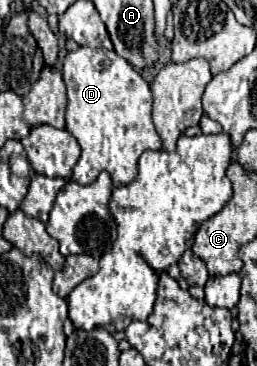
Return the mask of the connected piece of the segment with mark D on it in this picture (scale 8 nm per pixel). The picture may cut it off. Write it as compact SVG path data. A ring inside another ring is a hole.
M88 46L68 52L62 74L68 88L66 130L82 148L72 180L92 184L106 170L114 186L130 184L136 178L140 154L162 148L162 140L152 124L152 90L148 82L114 50Z

